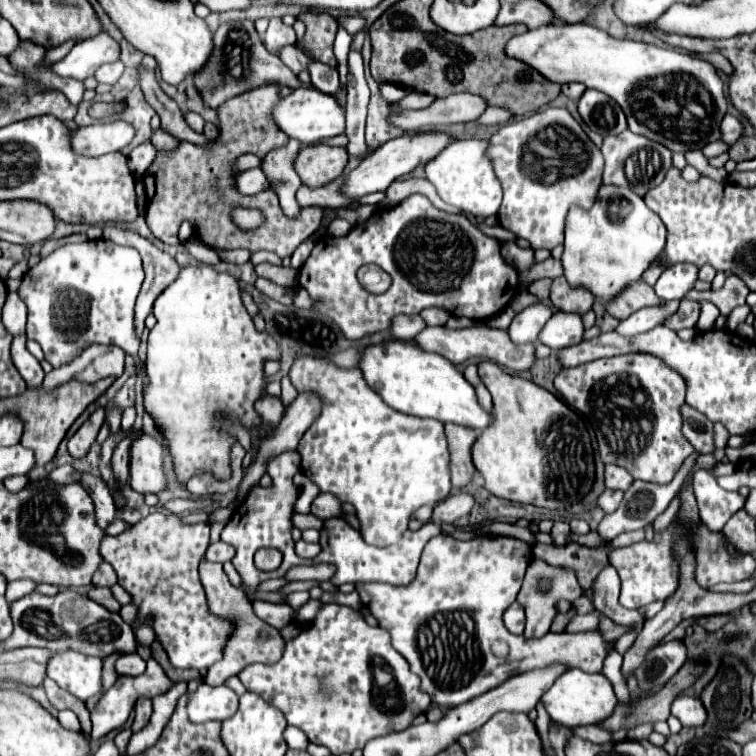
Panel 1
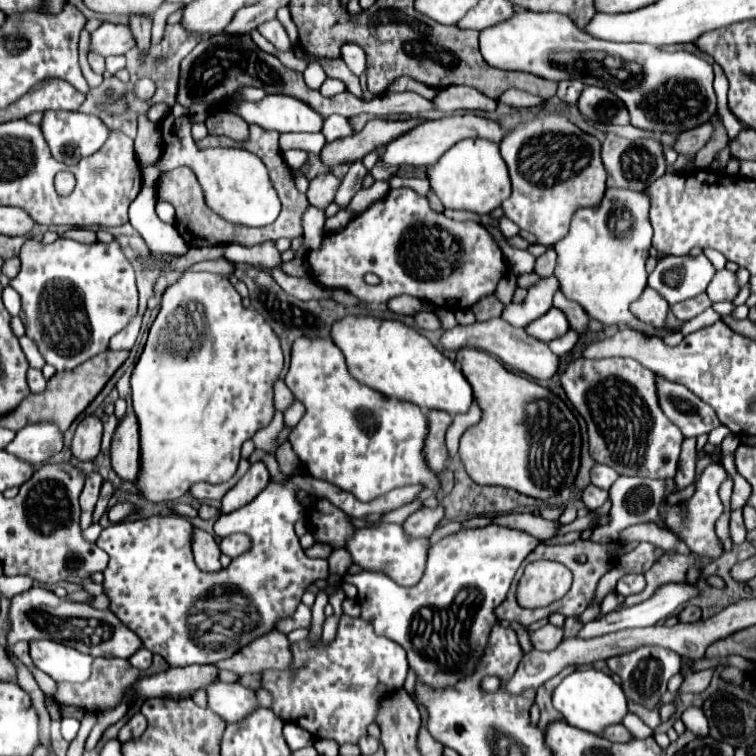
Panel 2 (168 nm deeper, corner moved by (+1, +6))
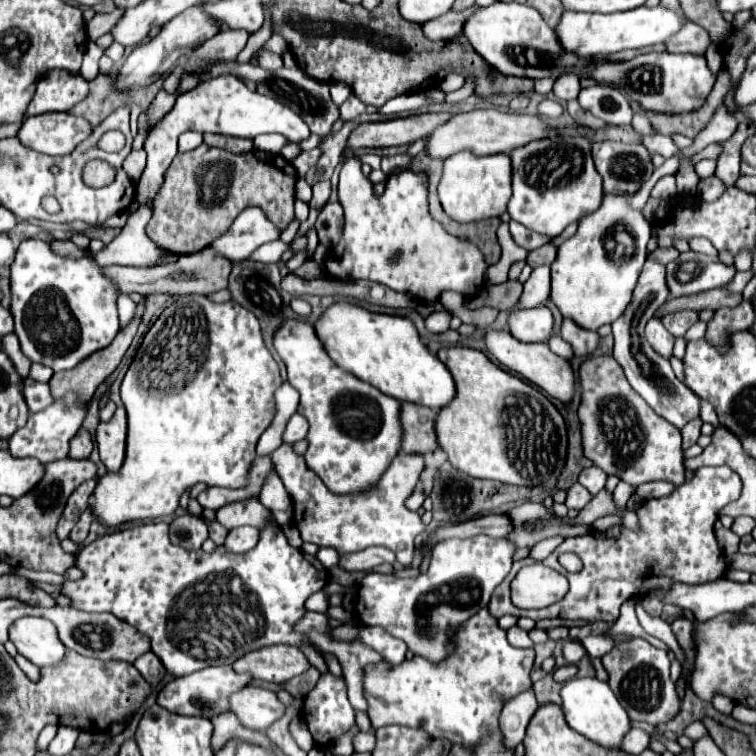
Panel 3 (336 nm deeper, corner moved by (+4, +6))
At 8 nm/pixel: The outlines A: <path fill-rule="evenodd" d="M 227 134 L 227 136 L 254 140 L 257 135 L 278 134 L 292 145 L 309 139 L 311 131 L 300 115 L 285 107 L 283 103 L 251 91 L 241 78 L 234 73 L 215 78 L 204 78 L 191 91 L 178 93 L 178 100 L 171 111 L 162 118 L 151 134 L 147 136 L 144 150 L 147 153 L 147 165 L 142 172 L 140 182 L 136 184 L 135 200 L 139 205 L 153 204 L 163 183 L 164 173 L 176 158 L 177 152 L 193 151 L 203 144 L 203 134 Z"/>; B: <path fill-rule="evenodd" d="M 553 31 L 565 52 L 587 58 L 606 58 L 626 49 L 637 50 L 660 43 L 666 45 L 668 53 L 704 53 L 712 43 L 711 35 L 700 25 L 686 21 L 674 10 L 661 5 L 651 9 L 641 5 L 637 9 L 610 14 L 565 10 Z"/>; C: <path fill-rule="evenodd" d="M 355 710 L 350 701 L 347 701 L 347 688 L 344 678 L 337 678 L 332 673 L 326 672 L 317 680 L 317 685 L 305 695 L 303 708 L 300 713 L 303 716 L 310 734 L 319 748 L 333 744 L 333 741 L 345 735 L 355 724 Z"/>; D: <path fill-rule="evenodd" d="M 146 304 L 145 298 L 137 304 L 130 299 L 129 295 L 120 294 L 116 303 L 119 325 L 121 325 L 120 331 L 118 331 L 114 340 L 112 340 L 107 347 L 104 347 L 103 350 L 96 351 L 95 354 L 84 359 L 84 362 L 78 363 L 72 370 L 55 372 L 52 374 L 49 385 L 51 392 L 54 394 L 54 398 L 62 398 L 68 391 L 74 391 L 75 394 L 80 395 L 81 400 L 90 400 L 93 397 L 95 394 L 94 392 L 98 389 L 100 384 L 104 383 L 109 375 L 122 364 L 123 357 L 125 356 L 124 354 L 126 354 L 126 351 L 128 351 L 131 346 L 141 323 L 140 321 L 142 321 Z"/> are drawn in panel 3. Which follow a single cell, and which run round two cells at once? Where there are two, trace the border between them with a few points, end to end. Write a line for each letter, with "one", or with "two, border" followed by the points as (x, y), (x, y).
A: two, border (202, 134), (196, 130), (182, 132), (176, 141), (177, 151)
B: two, border (684, 19), (682, 25), (663, 42)
C: one
D: two, border (136, 303), (134, 316), (130, 322), (121, 328)

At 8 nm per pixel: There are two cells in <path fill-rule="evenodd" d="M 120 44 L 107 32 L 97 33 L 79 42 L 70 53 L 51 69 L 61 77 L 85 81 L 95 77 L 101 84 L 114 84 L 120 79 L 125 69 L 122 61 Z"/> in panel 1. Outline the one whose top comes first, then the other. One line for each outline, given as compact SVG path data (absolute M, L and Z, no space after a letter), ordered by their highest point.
M107 32L97 33L79 42L70 53L51 69L61 77L85 81L96 74L101 65L119 61L121 55L120 44Z
M115 61L115 63L101 65L93 77L95 77L100 84L106 83L112 85L118 82L124 69L125 66L122 61Z

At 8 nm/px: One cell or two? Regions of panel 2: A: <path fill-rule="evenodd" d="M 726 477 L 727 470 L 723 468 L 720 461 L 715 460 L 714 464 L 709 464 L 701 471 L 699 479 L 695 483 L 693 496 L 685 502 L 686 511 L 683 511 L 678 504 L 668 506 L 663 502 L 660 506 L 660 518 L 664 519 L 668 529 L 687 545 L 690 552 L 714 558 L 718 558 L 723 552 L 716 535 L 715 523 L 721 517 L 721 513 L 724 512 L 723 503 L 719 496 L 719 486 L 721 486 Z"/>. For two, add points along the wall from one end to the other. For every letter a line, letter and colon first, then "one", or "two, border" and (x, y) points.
A: one

